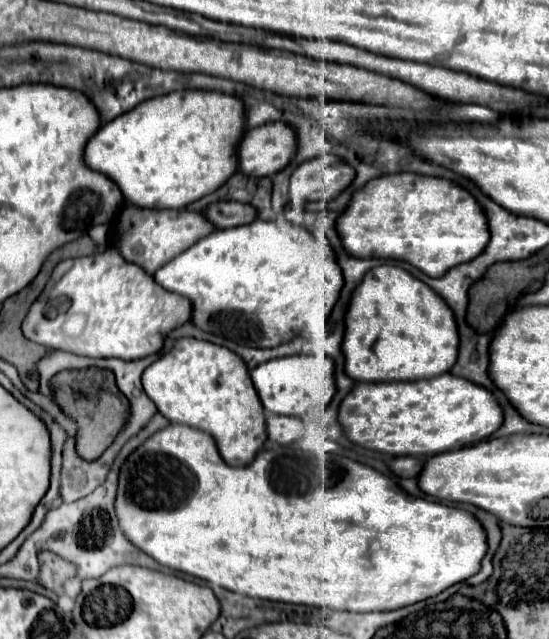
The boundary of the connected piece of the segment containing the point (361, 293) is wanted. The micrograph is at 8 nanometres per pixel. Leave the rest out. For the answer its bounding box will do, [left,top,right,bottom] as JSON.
[342,265,458,381]

